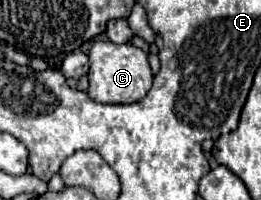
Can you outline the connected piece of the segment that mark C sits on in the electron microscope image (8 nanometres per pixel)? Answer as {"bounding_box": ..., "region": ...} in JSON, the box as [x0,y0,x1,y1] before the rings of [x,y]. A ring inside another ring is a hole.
{"bounding_box":[88,40,152,104],"region":[[[98,40],[92,44],[88,54],[90,70],[88,70],[88,96],[102,104],[132,104],[146,96],[152,86],[152,72],[148,64],[148,56],[136,48],[134,44],[114,44],[110,40]]]}

